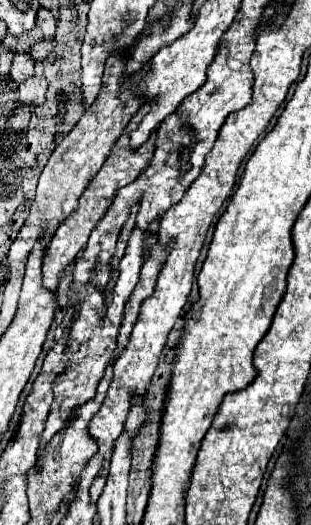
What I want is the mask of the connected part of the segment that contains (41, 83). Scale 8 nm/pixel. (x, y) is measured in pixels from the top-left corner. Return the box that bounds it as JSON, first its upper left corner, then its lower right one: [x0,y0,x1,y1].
[19,76,47,106]

